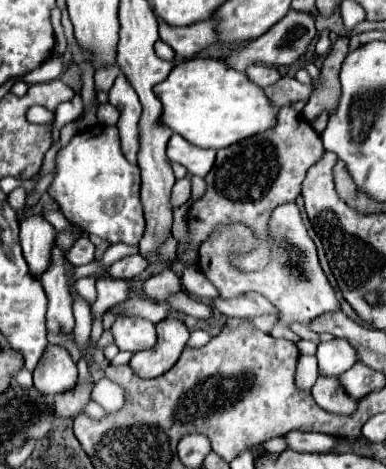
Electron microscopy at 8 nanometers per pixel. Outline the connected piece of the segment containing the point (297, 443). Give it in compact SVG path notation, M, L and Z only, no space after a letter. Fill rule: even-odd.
M290 432L284 436L290 450L296 452L330 452L336 444L334 436L318 432Z

